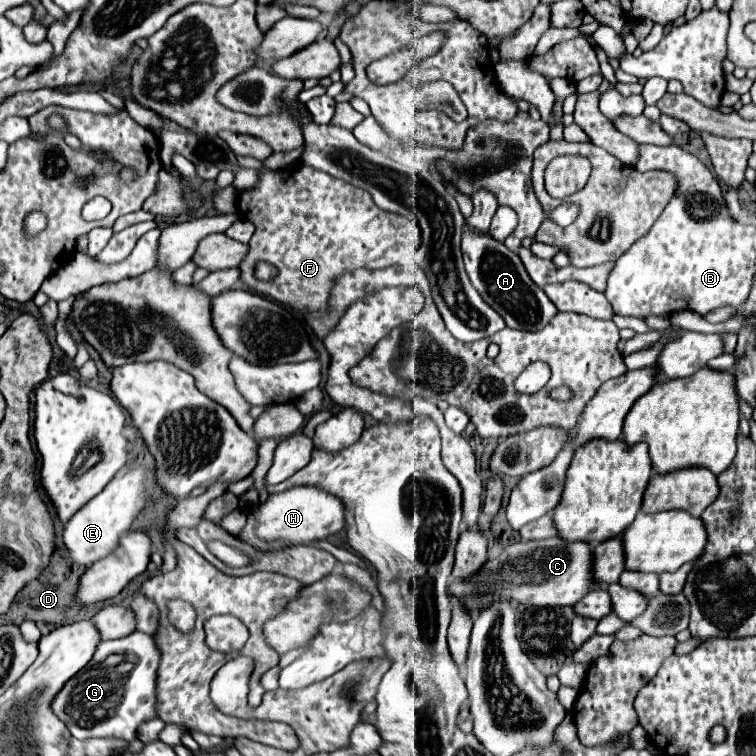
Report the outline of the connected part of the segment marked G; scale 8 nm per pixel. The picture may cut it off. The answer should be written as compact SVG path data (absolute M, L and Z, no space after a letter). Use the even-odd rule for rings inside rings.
M136 630L124 638L100 642L92 660L80 672L76 672L54 696L54 700L50 702L50 710L58 716L58 720L66 724L68 732L78 740L118 736L132 742L136 738L138 724L156 716L156 670L158 654L154 636ZM112 654L124 656L124 662L120 662L118 666L106 666L104 660ZM126 666L134 668L126 670Z

